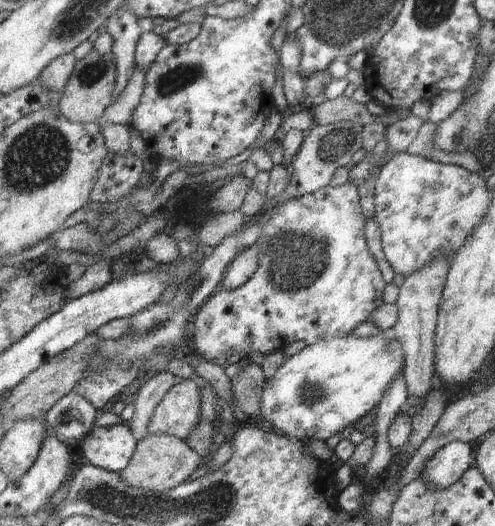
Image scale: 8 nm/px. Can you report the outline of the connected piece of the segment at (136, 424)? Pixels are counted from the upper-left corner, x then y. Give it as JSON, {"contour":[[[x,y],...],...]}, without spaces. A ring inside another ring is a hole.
{"contour":[[[168,371],[158,372],[144,382],[139,389],[138,397],[134,403],[133,418],[127,423],[128,427],[136,435],[136,439],[142,439],[149,434],[148,422],[151,413],[158,403],[164,399],[168,390],[176,385],[178,380],[178,377]]]}

